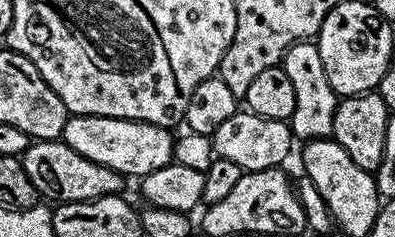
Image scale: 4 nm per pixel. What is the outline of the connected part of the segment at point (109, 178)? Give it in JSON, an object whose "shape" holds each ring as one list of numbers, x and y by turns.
{"shape":[[62,139,32,140,27,150,21,154,21,160,25,167,25,175,29,175,29,183,37,187,40,198,51,203,92,201,98,197,110,197,118,194,119,188,125,184,123,174,109,167,101,167,101,163,85,159,85,155,77,155,77,151,73,151,73,147,69,147]]}

